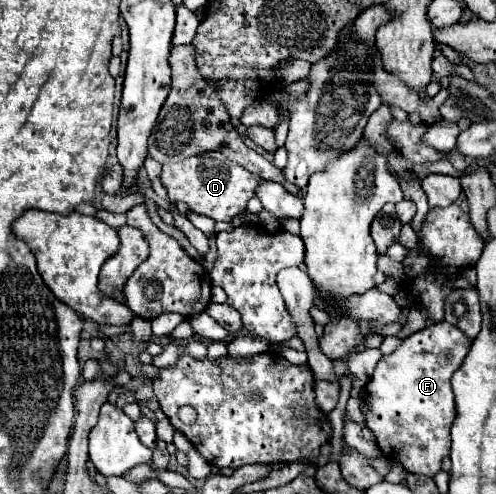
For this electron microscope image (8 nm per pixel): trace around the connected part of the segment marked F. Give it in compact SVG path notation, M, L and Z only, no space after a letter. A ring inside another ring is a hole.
M441 321L441 323L427 325L425 329L405 337L401 345L395 349L395 353L383 355L381 361L377 363L375 373L371 375L365 387L367 403L371 407L365 425L373 431L381 453L389 461L399 463L405 471L433 477L435 473L439 473L441 461L449 455L449 447L451 447L449 431L457 417L451 377L463 365L469 349L471 349L471 339L467 339L457 327L451 327L451 323Z

